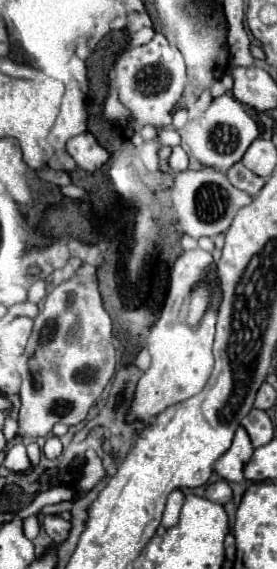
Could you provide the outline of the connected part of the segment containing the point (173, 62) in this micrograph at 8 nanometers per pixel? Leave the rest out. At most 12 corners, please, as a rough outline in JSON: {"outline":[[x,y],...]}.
{"outline":[[162,33],[126,51],[112,79],[136,127],[162,129],[186,83]]}

